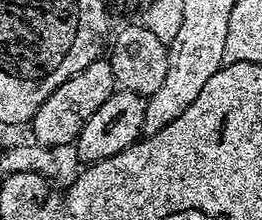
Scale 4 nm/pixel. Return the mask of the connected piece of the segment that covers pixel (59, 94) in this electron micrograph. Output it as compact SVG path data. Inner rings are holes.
M99 58L96 62L84 66L80 74L68 78L68 82L63 82L61 86L56 86L56 90L52 90L48 98L44 98L40 110L36 110L33 120L28 124L28 128L34 131L33 143L57 150L64 149L65 144L73 145L85 123L92 114L96 114L96 110L100 110L100 106L104 106L104 102L108 102L108 98L115 90L109 59Z

